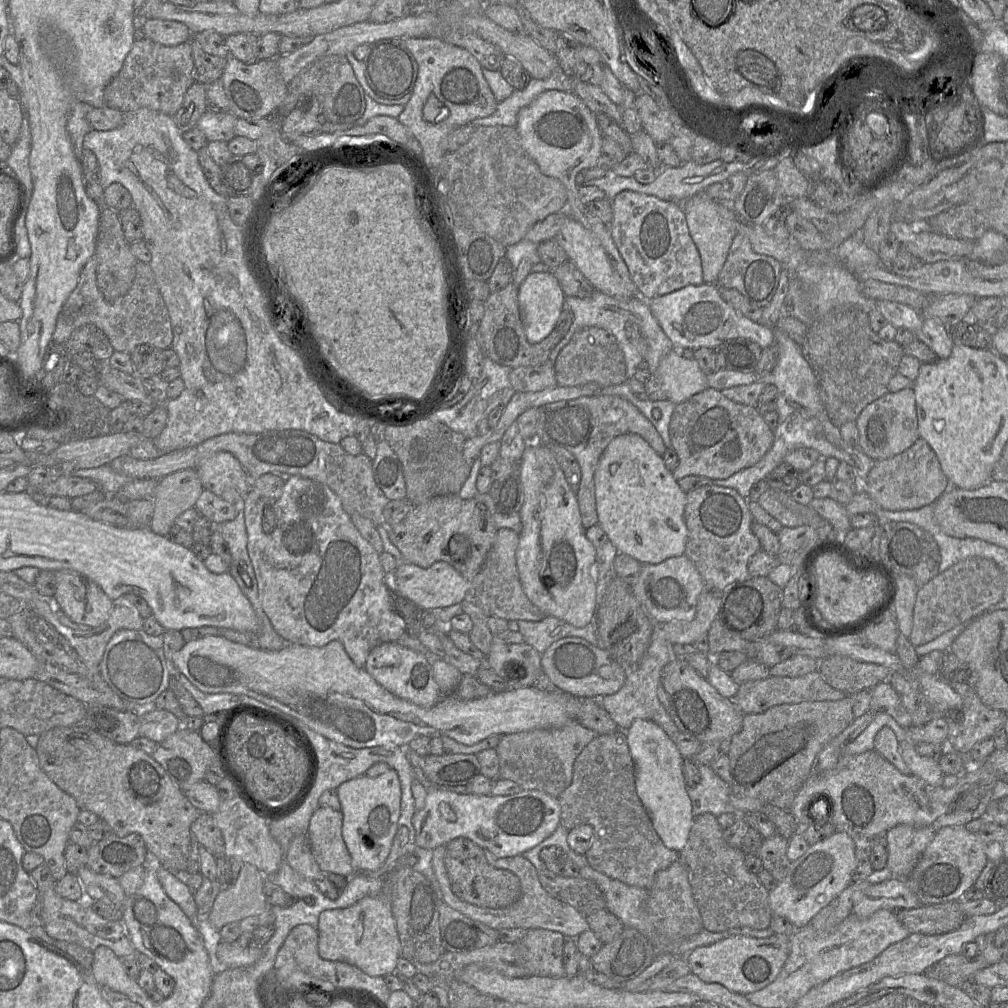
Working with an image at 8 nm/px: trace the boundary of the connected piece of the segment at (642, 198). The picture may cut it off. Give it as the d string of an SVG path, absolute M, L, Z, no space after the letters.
M630 190L619 192L611 203L613 212L613 219L609 225L611 236L642 299L650 301L685 286L698 286L704 283L700 254L689 234L685 213L680 203Z

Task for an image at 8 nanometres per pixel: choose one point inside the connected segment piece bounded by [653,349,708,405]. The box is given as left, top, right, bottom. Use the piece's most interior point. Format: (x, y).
(681, 378)

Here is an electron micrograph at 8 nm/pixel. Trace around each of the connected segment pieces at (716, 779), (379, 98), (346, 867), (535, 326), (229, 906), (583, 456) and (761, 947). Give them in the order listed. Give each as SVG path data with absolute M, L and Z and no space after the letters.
M695 763L701 774L701 781L695 787L687 787L694 817L711 813L716 817L723 813L735 813L729 800L730 787L709 765Z
M405 38L384 39L371 44L370 55L364 64L370 97L379 104L407 104L418 76L418 63L406 47Z
M319 806L310 818L307 837L312 854L323 872L351 877L355 869L342 838L342 821L341 811Z
M552 271L531 272L518 287L518 302L527 340L536 344L554 329L565 295Z
M243 864L238 878L224 886L214 900L208 917L219 931L224 925L259 916L267 907L263 894L266 877L253 865Z
M598 394L594 396L583 396L574 400L561 400L541 406L536 424L536 443L541 445L559 446L569 451L579 463L581 469L581 480L579 490L576 494L582 525L585 529L598 525L596 511L594 473L598 462L608 446L616 437L627 433L640 435L660 456L665 453L666 447L653 424L629 401L618 396Z
M774 934L768 938L731 936L688 954L690 971L707 983L719 983L734 993L748 995L772 983L783 968L790 951L790 936Z

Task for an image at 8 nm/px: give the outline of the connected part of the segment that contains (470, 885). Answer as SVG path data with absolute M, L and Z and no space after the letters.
M458 837L446 845L445 867L452 891L461 900L480 907L495 908L496 905L511 907L521 896L521 881L510 870L491 865L484 849L465 837Z

